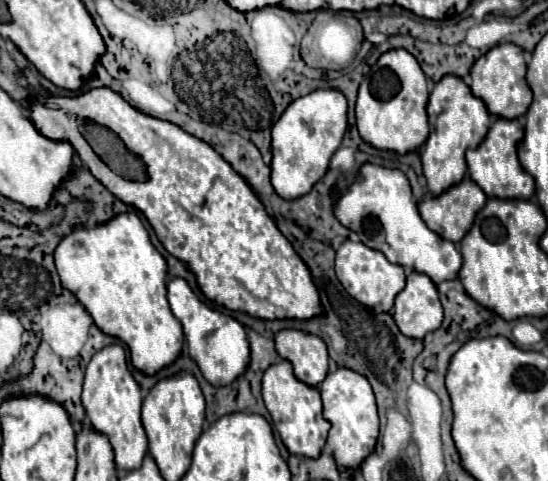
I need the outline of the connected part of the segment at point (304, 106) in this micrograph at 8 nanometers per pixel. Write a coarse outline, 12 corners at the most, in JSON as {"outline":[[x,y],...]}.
{"outline":[[319,88],[273,126],[271,184],[307,194],[347,130],[347,98]]}

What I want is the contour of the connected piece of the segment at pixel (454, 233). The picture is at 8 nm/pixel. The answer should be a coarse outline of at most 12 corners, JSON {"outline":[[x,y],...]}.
{"outline":[[469,176],[421,200],[433,232],[459,242],[485,192]]}

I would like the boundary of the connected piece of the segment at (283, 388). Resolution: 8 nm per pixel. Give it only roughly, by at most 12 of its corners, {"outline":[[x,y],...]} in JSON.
{"outline":[[287,360],[263,376],[263,402],[291,454],[317,458],[329,422],[321,394]]}

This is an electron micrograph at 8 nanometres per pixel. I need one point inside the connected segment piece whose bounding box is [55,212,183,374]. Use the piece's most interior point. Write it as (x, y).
(113, 269)

